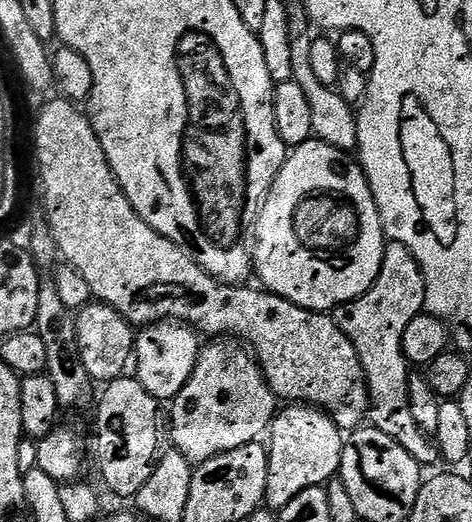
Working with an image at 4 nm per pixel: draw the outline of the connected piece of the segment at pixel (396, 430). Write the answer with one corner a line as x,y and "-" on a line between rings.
392,240
387,243
376,282
372,282
370,289
360,298
334,309
332,315
336,326
340,326
352,346
356,346
370,395
369,423
388,434
388,438
400,442
400,446
404,446
418,464
429,466
439,463
438,446
428,433
416,426
416,418
412,418
412,410
408,406
411,373
406,372
408,361
402,349
404,329
412,318
423,315
425,306
426,283
420,266
408,246

